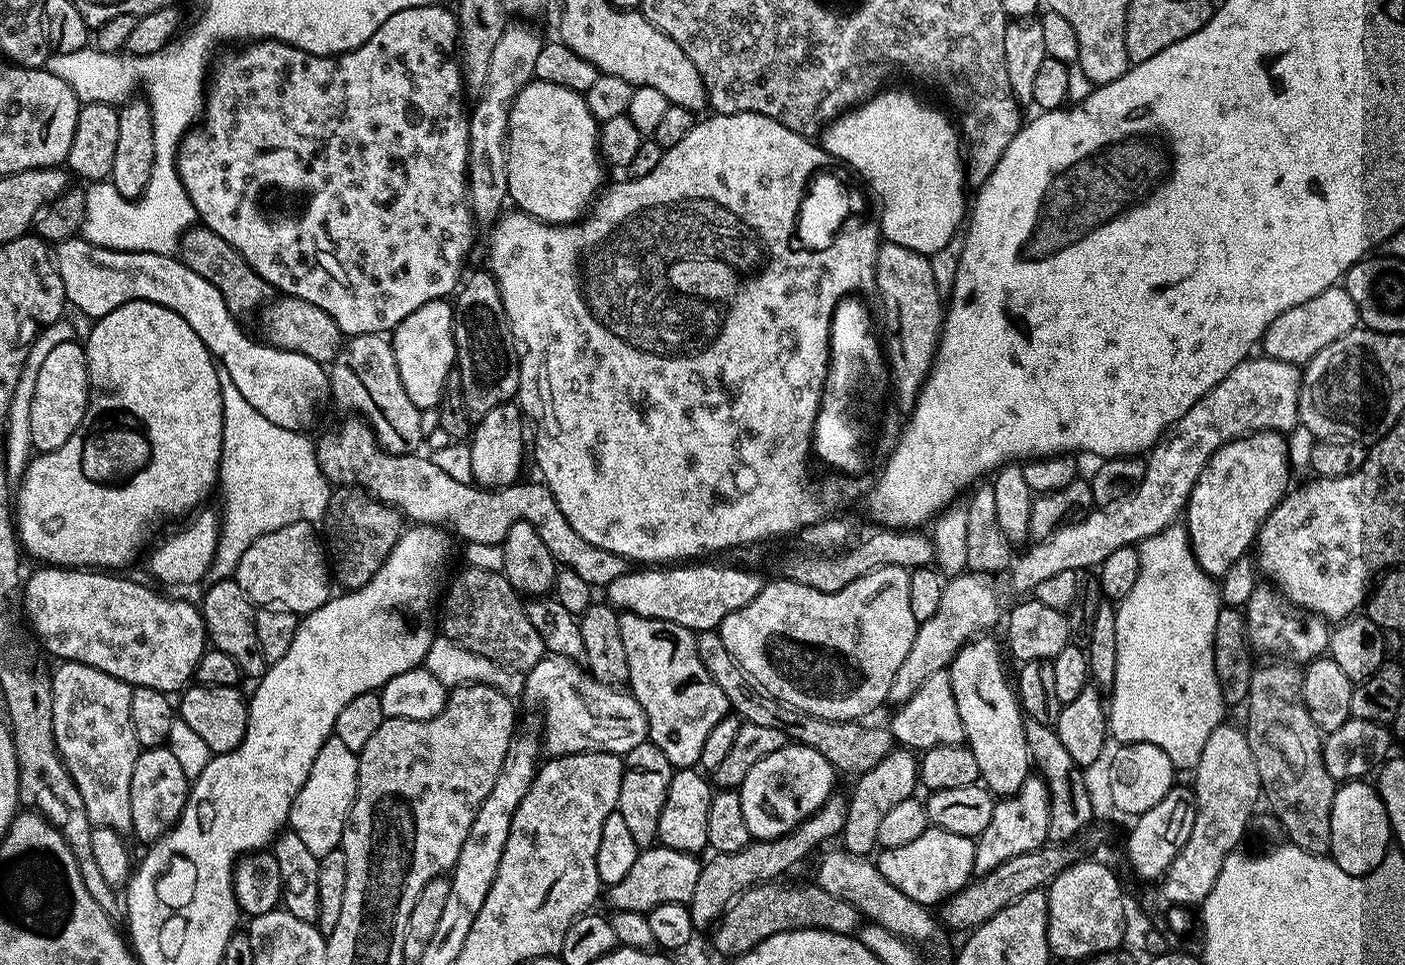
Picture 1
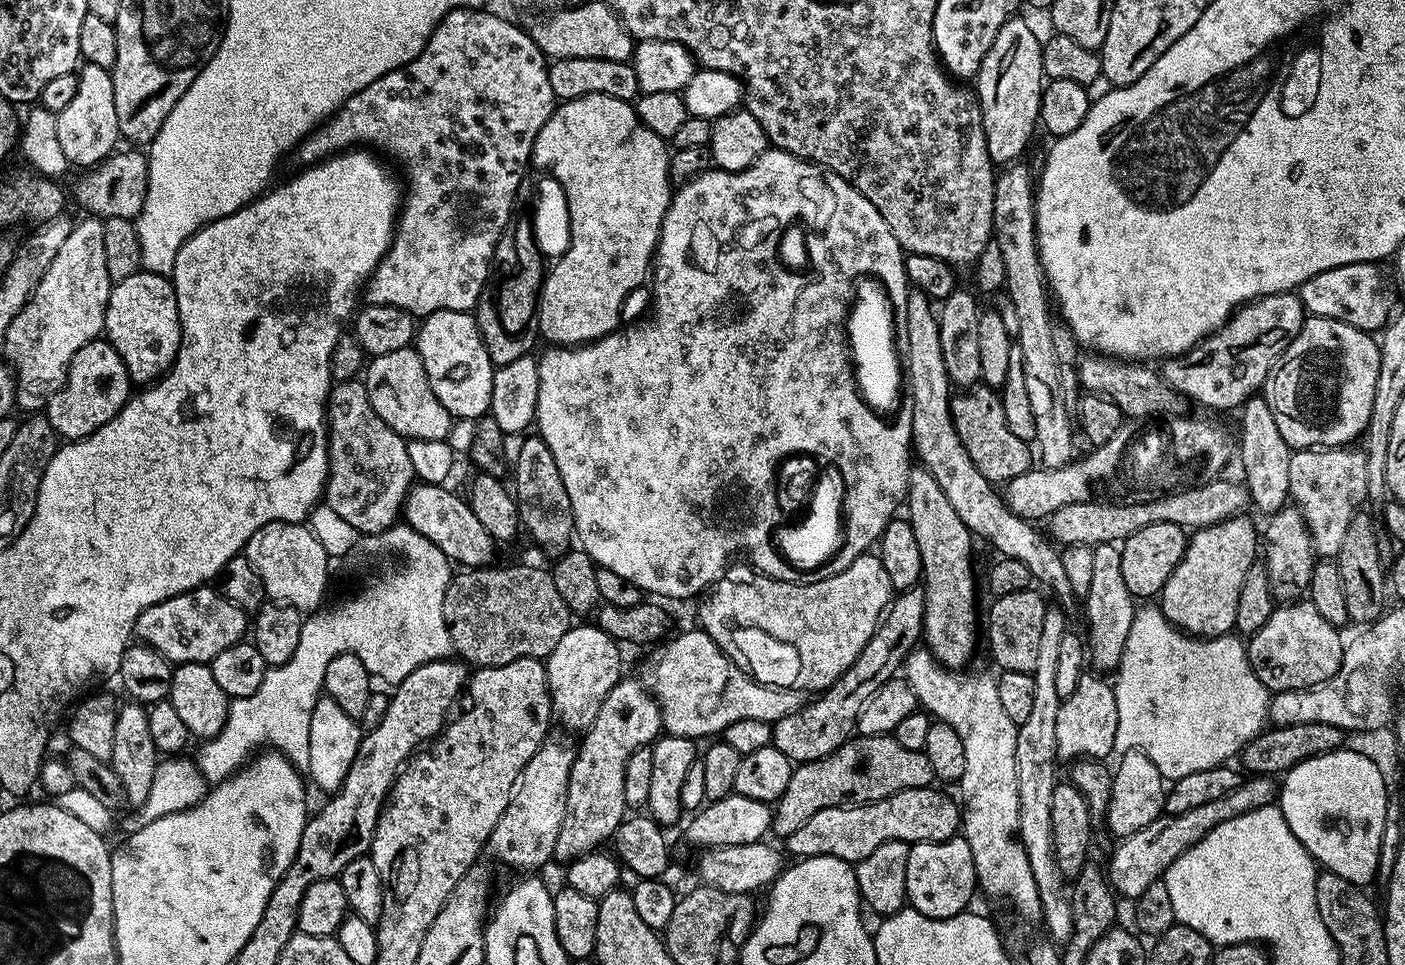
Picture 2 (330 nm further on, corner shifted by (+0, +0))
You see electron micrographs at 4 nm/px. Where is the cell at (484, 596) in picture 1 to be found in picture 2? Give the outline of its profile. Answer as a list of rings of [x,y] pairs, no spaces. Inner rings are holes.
[[[512,564],[509,568],[474,568],[460,570],[453,575],[444,599],[444,617],[452,639],[455,655],[476,668],[506,666],[518,658],[546,658],[566,634],[574,616],[554,586],[554,578],[547,567],[535,568],[532,564]]]

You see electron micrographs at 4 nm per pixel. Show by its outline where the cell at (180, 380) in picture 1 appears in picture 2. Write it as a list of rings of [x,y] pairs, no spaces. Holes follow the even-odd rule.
[[[141,270],[113,284],[106,302],[103,335],[118,350],[133,385],[159,381],[174,362],[180,345],[178,302],[171,279]]]

